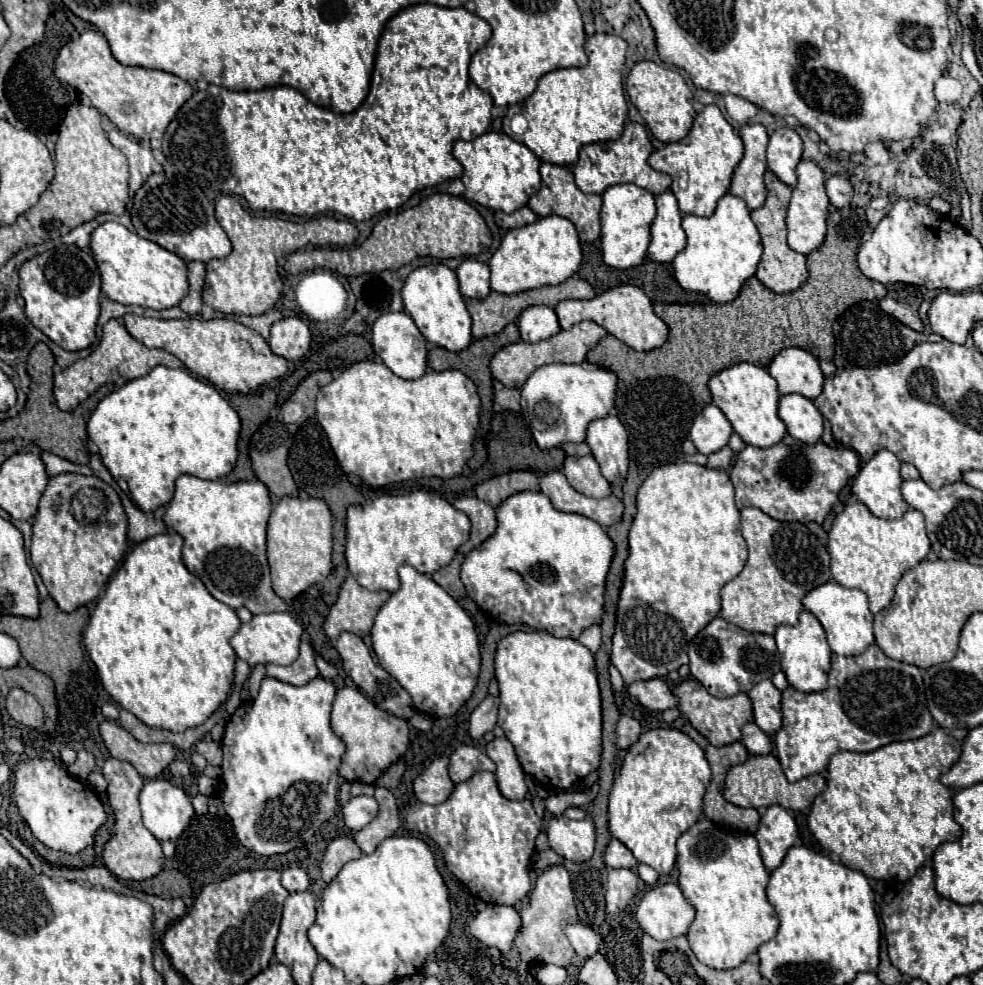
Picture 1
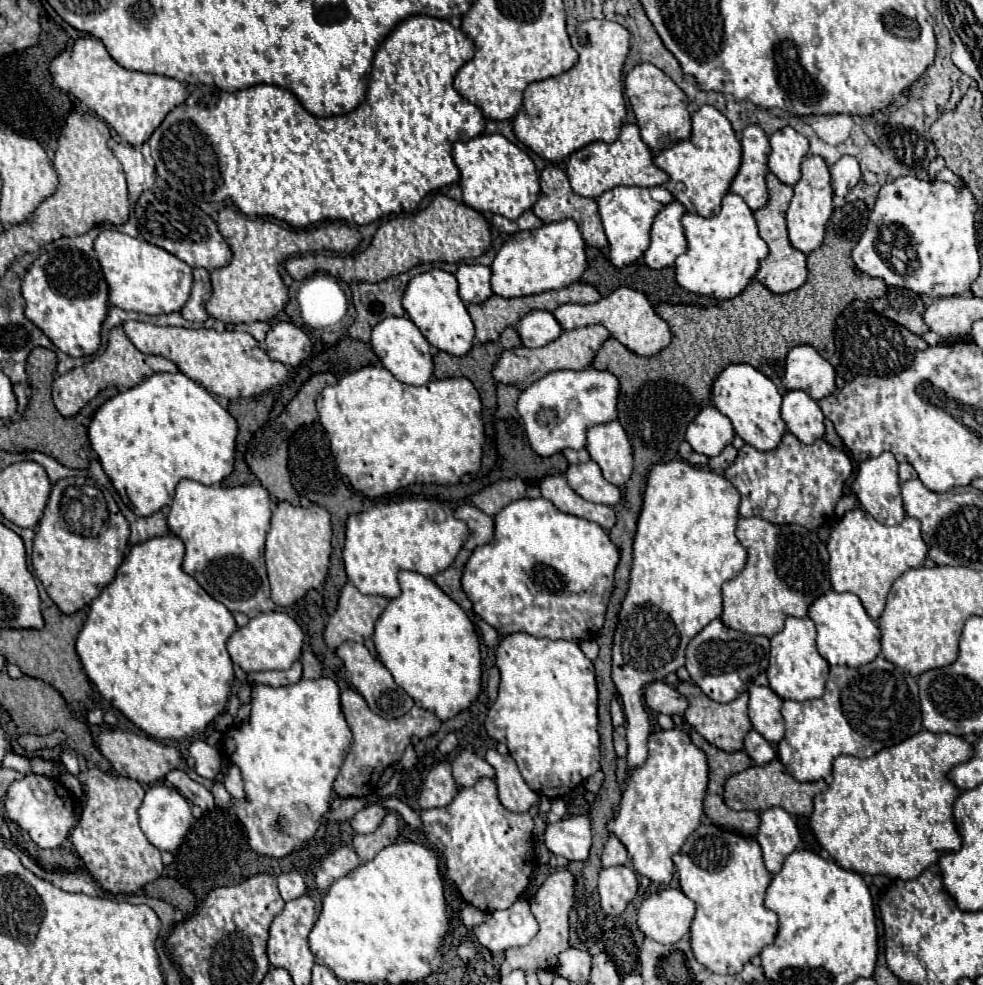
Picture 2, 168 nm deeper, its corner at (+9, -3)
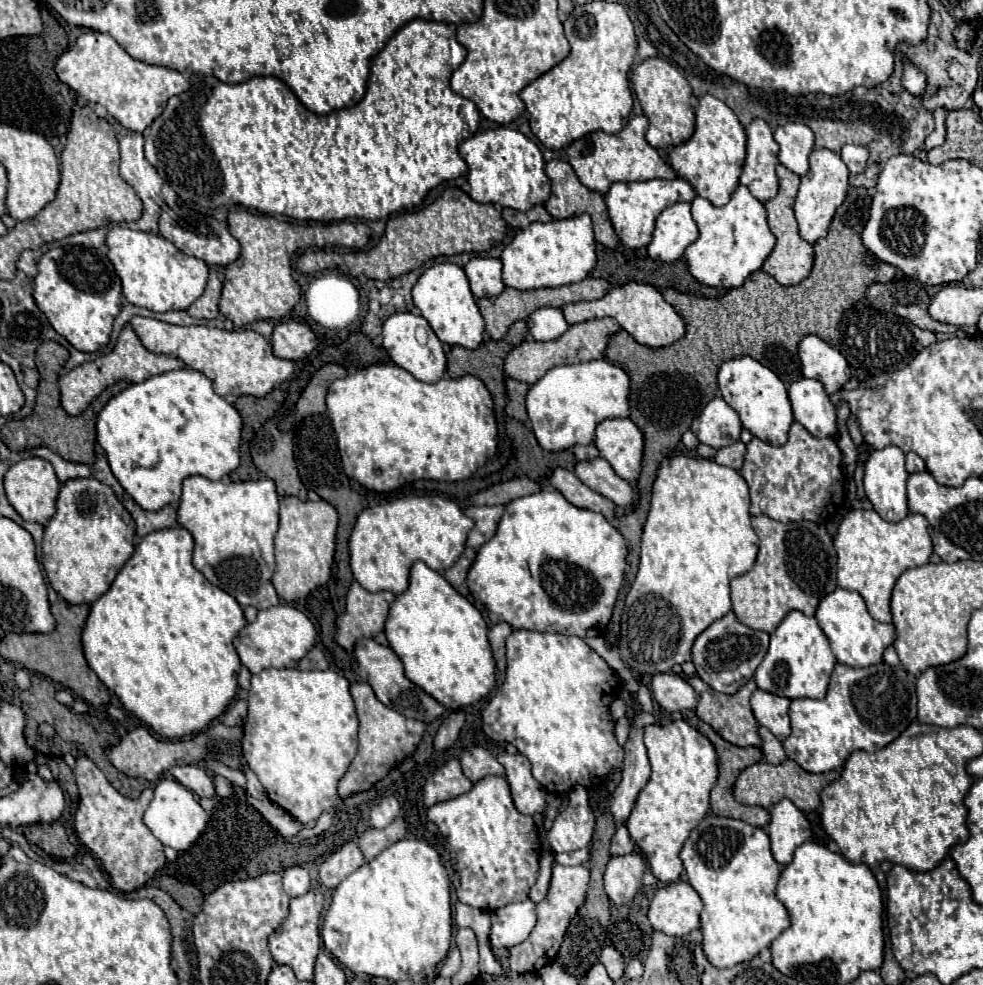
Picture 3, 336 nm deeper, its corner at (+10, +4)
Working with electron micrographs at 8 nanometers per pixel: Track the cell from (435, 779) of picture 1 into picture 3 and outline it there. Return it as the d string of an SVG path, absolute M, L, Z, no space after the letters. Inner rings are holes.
M449 760L443 768L439 768L425 784L423 788L423 800L427 806L433 806L437 802L451 800L455 796L461 796L469 792L473 782L463 774L459 760Z

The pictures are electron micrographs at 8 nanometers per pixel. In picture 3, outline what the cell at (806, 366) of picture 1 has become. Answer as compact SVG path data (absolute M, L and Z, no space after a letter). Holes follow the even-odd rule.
M811 334L799 342L799 358L803 376L823 382L829 394L843 390L843 384L851 378L851 368L845 356L819 336Z

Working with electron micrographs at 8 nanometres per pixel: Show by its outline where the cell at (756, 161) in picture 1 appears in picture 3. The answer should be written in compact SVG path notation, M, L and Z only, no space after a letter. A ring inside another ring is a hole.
M757 118L747 128L747 160L743 166L741 182L749 186L751 194L759 202L767 202L777 196L779 182L775 166L779 164L779 146L773 140L773 132L765 120Z

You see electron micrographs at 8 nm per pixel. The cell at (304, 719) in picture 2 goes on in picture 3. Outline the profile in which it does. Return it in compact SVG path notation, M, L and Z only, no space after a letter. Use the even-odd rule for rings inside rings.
M265 668L251 678L249 716L243 728L243 752L249 768L257 774L269 798L277 806L287 810L295 820L303 824L317 820L323 810L337 810L337 784L357 754L357 714L345 676L333 670L303 672L299 668Z

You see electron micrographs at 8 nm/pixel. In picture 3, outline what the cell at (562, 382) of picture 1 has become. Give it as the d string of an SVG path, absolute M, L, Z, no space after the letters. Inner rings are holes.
M607 360L565 364L551 368L527 394L527 412L541 448L567 450L575 444L591 444L595 426L607 418L629 416L629 376Z

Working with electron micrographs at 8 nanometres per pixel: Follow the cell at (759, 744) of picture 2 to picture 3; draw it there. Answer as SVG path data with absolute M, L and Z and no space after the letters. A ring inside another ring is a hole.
M761 726L761 728L759 728L759 734L761 734L761 738L763 738L761 750L763 750L765 760L767 760L769 764L781 764L783 760L787 760L787 754L785 754L783 744L781 744L767 728Z

